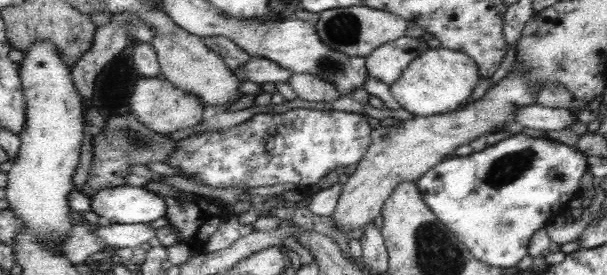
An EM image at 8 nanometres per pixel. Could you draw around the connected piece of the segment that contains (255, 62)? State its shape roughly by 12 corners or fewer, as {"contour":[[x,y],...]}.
{"contour":[[253,58],[233,71],[240,82],[288,83],[292,72]]}

